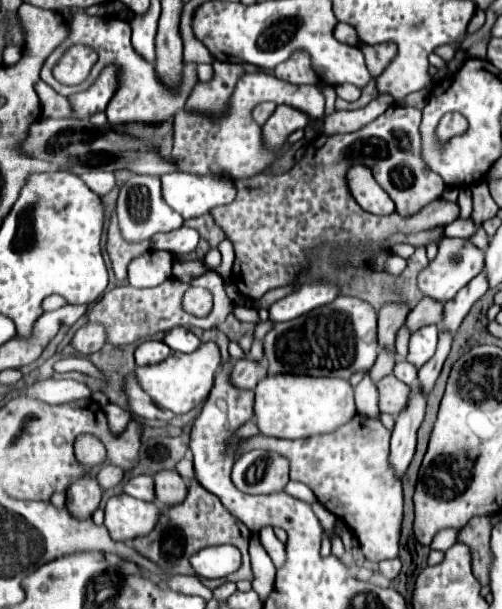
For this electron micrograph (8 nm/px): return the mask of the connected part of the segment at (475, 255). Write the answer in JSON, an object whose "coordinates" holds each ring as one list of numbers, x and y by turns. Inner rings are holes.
{"coordinates":[[443,237,439,243,437,259,433,263,429,263,429,267,419,273,419,287,421,287,423,295,429,295,437,301,453,299,461,287,465,287,475,275,481,273,483,259,485,259,485,253,479,251,479,247,475,247,473,243,467,243,465,239]]}

